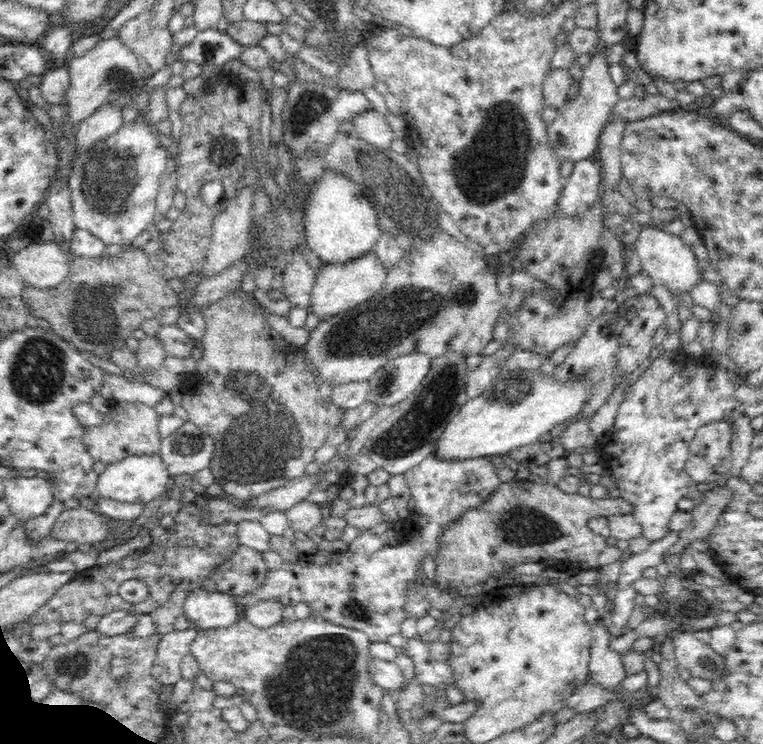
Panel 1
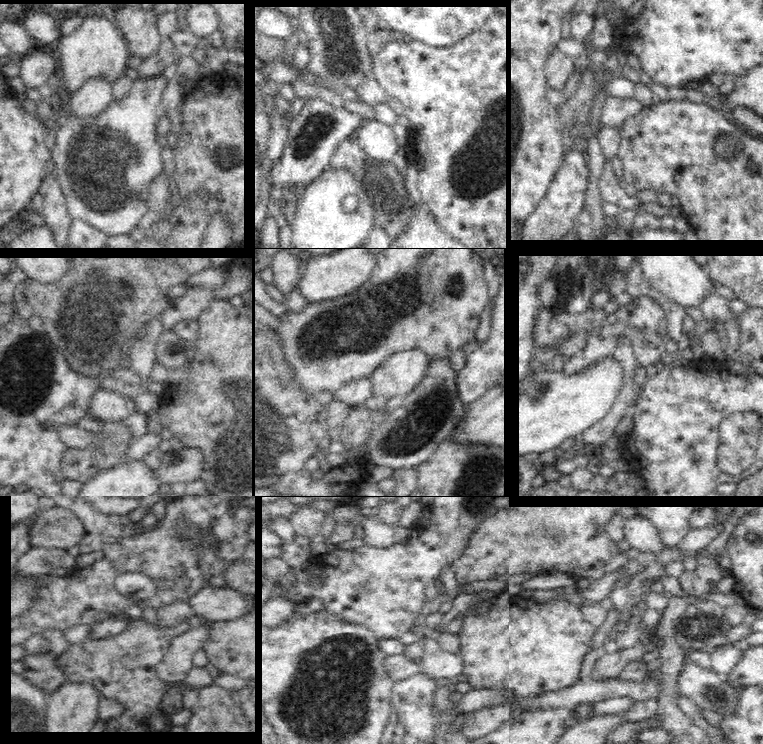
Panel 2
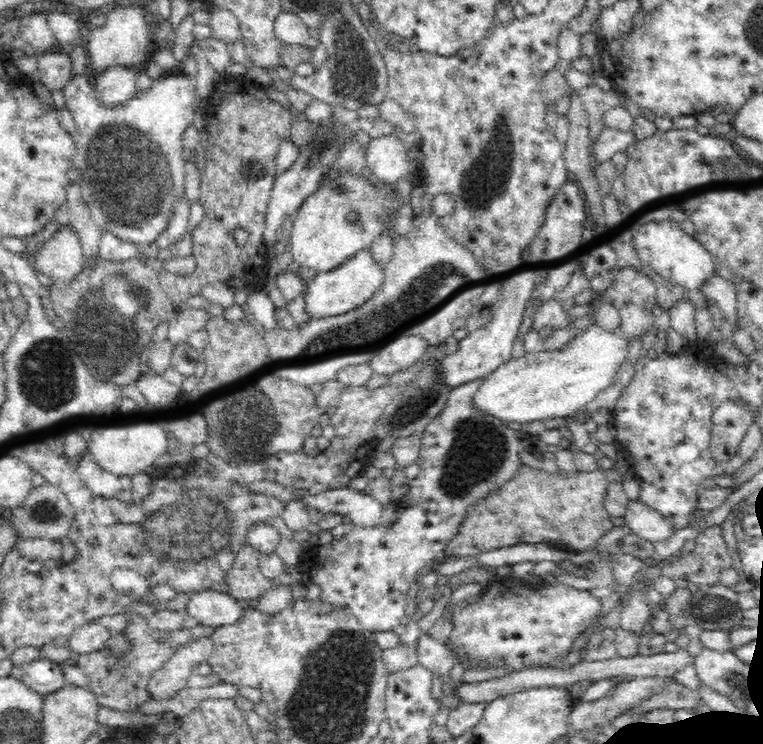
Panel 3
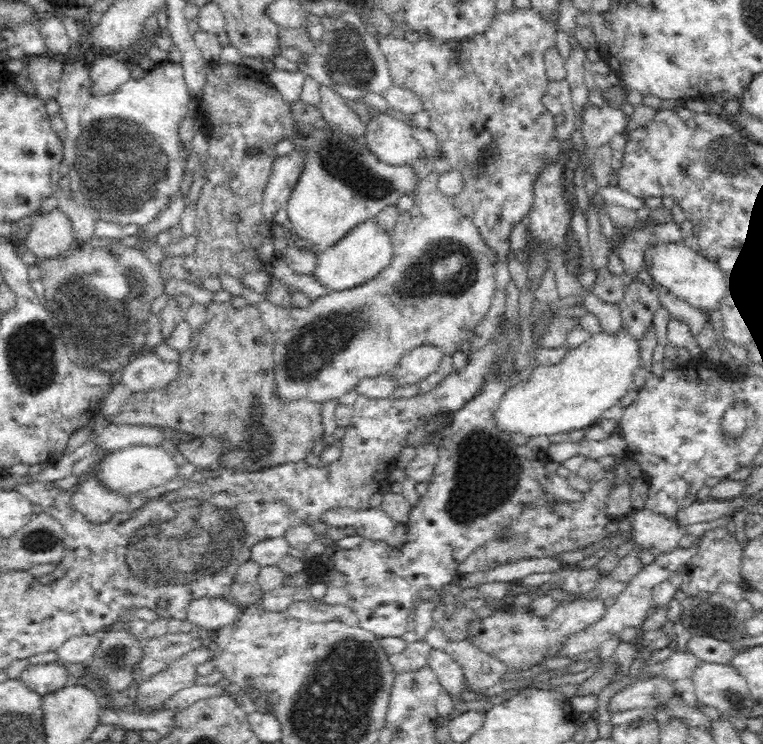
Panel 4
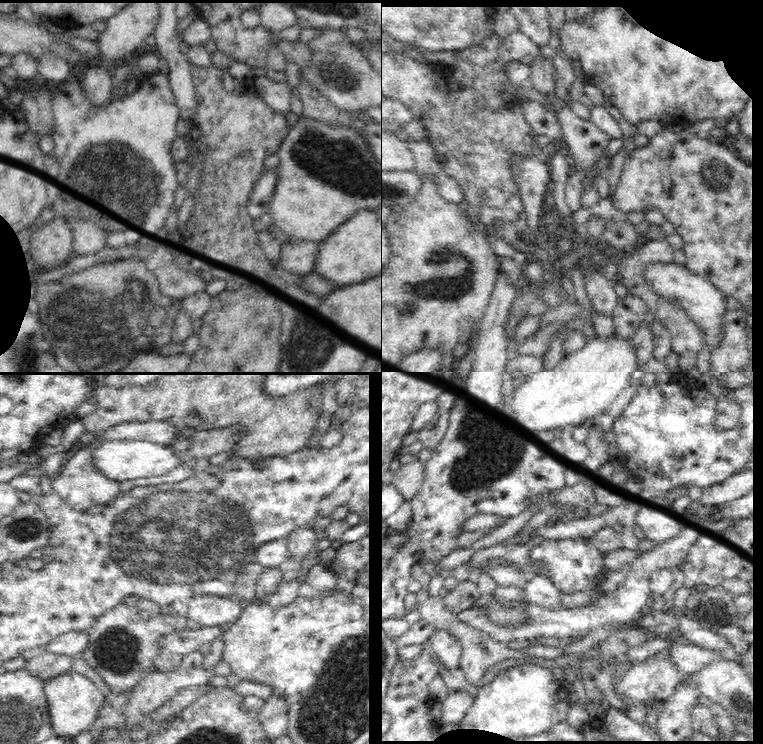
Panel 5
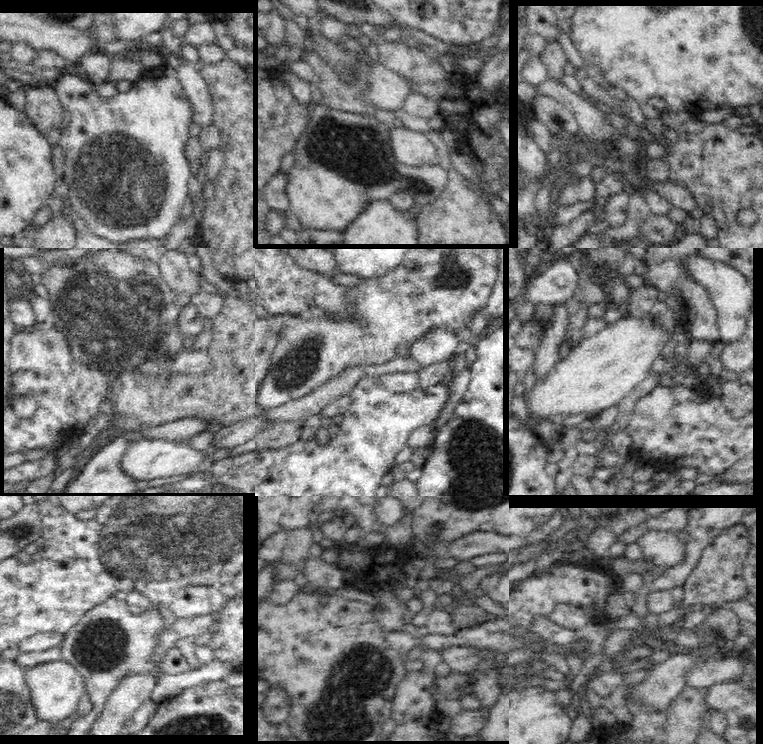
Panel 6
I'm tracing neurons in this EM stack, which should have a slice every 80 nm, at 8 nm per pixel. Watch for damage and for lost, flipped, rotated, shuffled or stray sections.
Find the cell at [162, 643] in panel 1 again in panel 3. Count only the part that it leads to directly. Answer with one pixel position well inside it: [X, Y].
[172, 677]

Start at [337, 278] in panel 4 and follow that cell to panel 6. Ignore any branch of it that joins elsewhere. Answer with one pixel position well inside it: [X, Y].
[383, 238]

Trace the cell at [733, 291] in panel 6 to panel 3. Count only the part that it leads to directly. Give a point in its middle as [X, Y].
[674, 255]

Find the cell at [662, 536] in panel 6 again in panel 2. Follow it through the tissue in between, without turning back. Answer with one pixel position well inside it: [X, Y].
[639, 533]

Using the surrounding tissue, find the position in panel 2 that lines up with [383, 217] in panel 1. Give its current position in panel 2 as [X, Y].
[372, 221]

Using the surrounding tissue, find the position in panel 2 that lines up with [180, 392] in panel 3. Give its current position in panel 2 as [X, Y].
[168, 384]

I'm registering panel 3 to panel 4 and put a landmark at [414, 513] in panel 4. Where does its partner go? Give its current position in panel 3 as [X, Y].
[405, 491]

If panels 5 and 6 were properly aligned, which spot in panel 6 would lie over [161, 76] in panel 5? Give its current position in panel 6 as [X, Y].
[166, 71]

